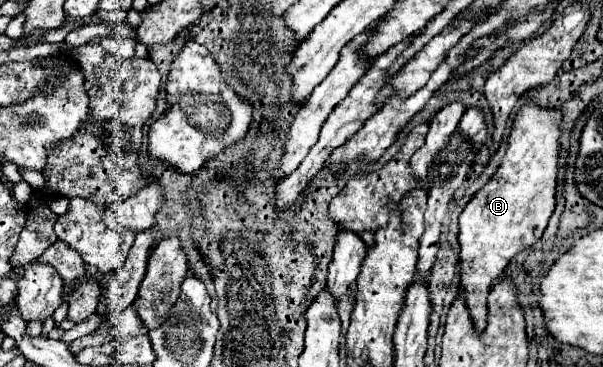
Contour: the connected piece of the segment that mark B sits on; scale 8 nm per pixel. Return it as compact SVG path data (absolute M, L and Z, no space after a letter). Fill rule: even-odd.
M533 103L521 107L513 121L507 153L501 159L497 173L473 195L459 215L459 287L471 321L475 323L475 331L479 333L485 329L487 295L491 285L517 253L539 241L549 217L553 215L561 133L559 125L561 115L557 109L549 111Z

